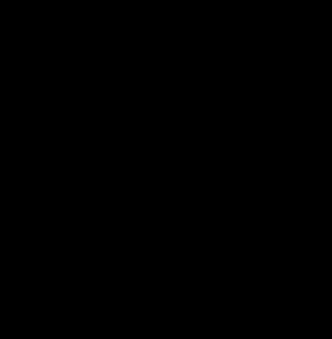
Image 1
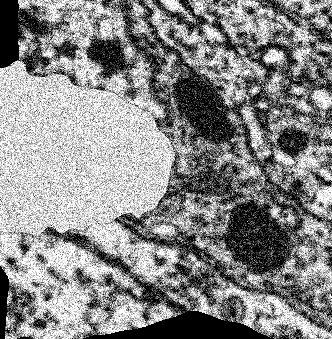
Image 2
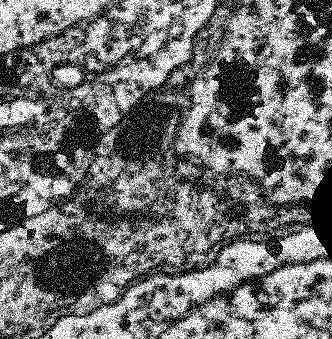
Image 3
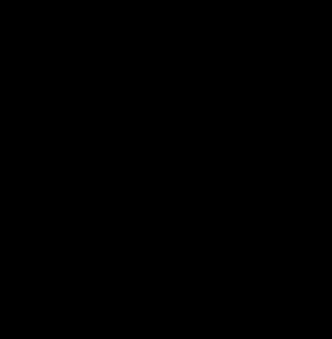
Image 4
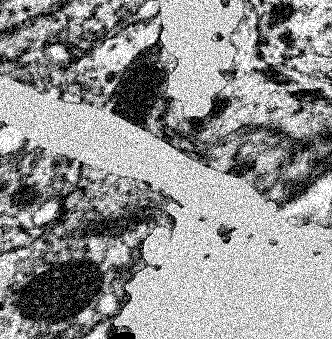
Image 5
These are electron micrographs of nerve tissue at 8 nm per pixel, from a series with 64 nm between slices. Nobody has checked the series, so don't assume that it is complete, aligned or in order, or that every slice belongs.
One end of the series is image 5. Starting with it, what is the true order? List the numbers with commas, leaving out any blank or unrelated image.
5, 3, 2

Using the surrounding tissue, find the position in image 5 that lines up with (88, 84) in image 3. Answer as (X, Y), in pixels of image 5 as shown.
(82, 60)

